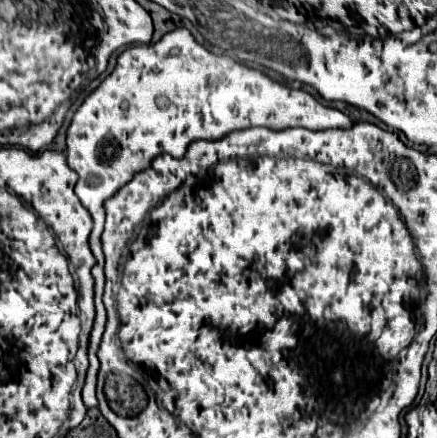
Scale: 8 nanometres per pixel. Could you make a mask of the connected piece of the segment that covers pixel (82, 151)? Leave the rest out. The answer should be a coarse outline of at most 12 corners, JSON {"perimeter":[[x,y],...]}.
{"perimeter":[[200,46],[128,48],[72,118],[96,318],[98,406],[104,200],[160,154],[234,130],[348,128],[336,108]]}

